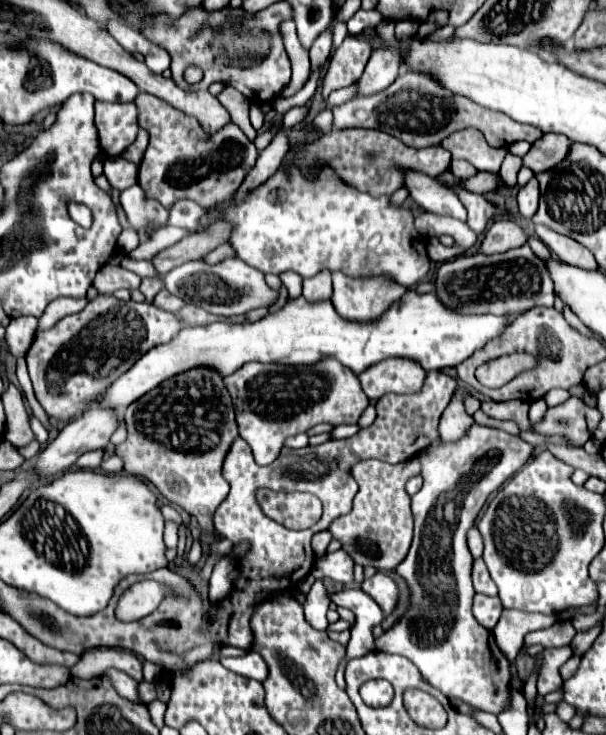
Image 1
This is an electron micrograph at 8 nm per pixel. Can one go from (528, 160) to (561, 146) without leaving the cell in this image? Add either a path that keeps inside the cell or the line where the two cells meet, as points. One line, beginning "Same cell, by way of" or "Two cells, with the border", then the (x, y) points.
Same cell, by way of (547, 159)

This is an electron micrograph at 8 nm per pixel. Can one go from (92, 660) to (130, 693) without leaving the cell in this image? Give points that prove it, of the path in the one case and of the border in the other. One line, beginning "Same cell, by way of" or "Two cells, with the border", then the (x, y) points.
Two cells, with the border (102, 676), (106, 670), (114, 667), (124, 671), (139, 682)

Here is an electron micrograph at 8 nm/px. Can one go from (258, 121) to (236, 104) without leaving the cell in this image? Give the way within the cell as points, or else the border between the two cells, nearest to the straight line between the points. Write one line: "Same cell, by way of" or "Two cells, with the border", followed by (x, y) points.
Two cells, with the border (250, 102), (250, 123), (257, 132)

